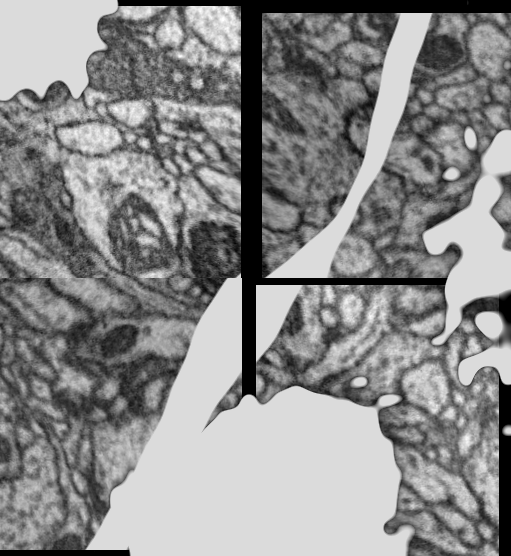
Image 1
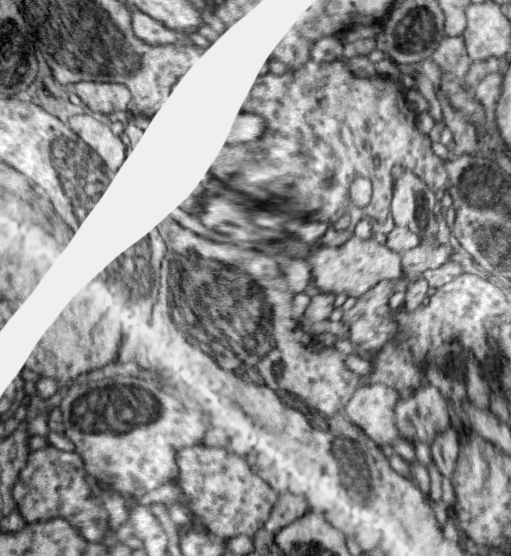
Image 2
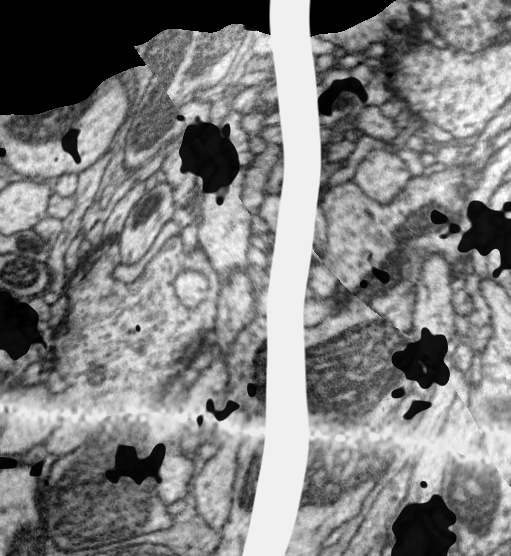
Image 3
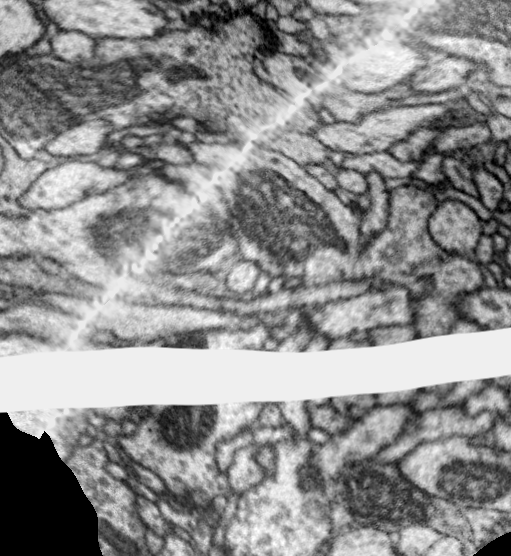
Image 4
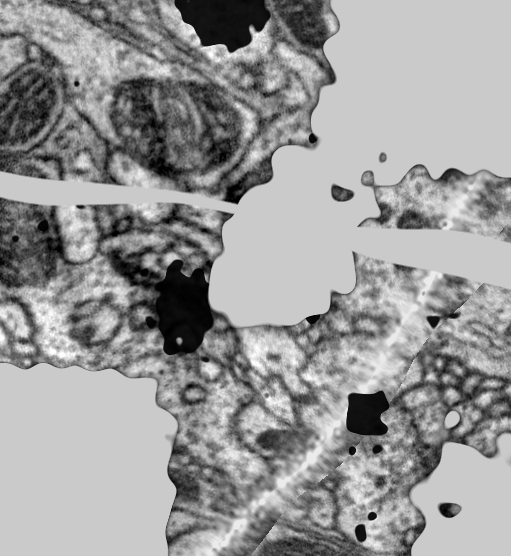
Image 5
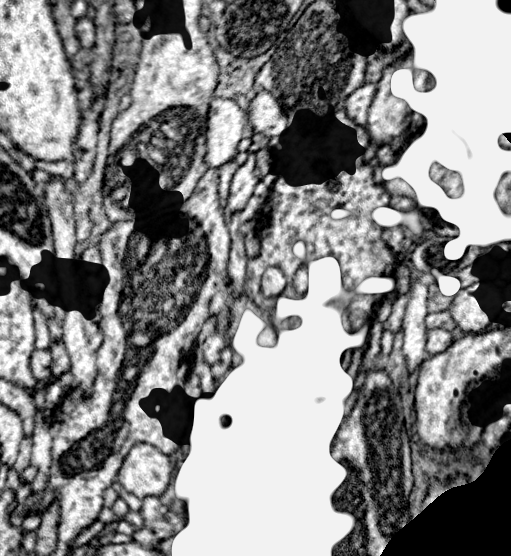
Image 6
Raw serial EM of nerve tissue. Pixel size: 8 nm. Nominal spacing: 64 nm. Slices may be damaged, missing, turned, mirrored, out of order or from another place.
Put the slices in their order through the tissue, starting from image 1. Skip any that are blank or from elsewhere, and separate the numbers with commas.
1, 4, 3, 6, 2, 5

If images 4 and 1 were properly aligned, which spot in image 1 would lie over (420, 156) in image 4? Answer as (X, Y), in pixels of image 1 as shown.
(427, 306)

